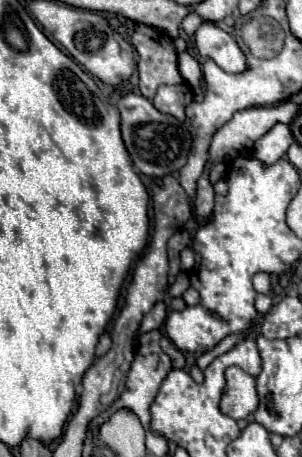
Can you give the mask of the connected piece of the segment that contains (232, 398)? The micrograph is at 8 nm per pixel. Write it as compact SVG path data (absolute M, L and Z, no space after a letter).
M230 366L224 372L226 388L220 400L220 412L234 418L246 420L258 408L256 396L256 380L238 366Z

